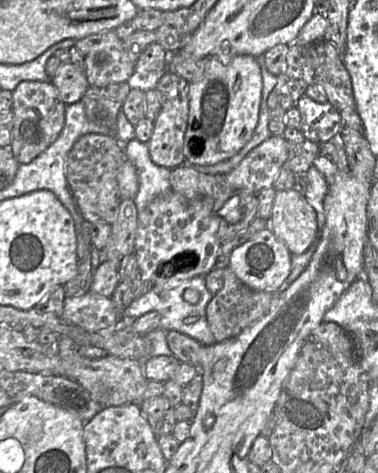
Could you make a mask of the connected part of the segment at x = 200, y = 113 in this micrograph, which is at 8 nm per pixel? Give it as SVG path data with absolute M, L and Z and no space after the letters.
M238 55L233 58L204 57L206 61L202 78L189 83L189 116L184 138L185 161L190 165L214 165L235 155L251 138L259 121L262 99L261 66L254 56Z

